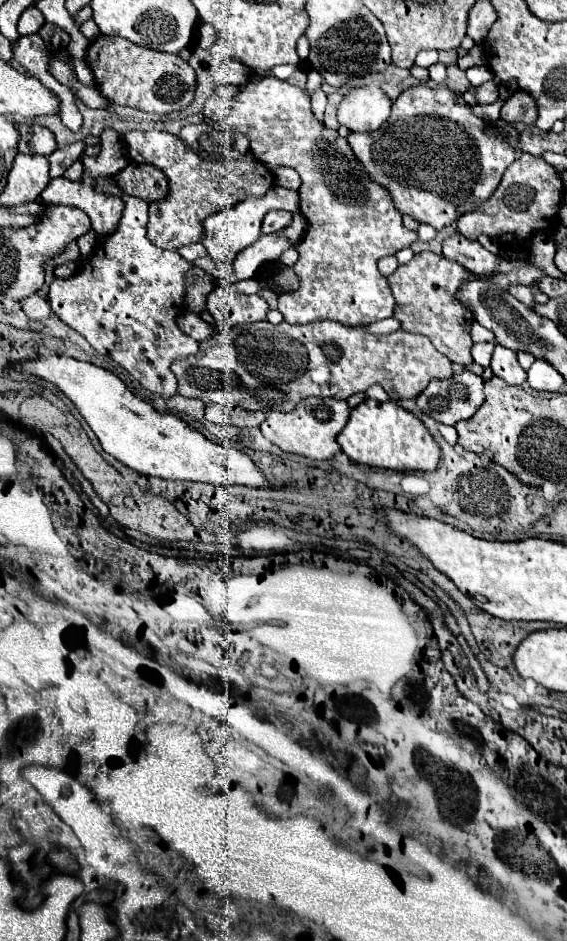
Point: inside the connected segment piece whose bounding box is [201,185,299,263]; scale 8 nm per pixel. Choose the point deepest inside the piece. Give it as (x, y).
(227, 233)

